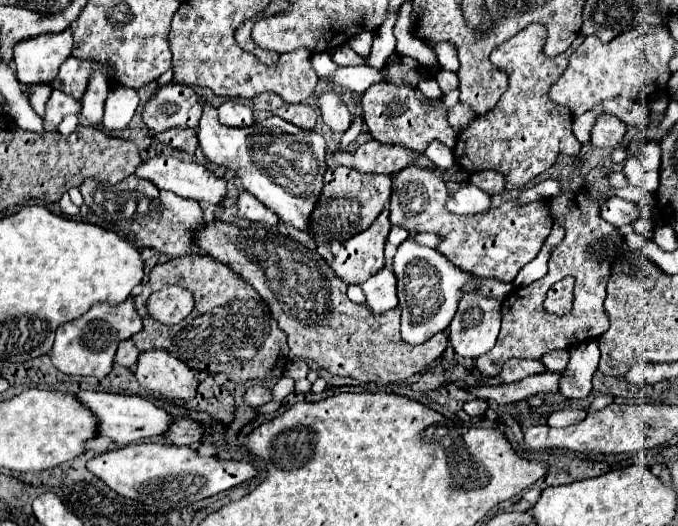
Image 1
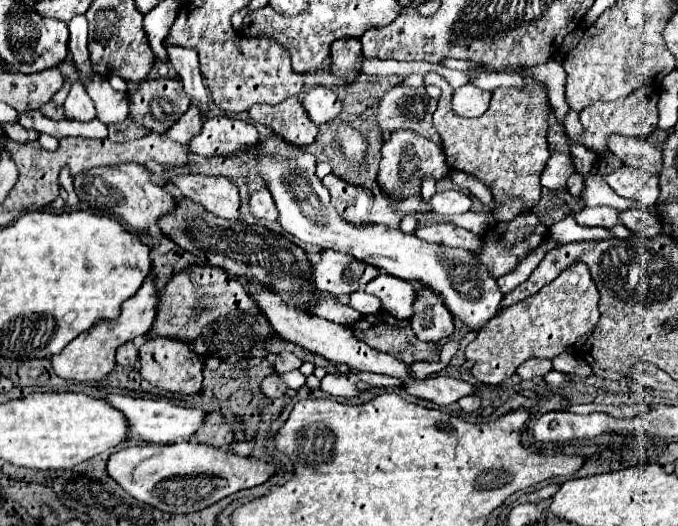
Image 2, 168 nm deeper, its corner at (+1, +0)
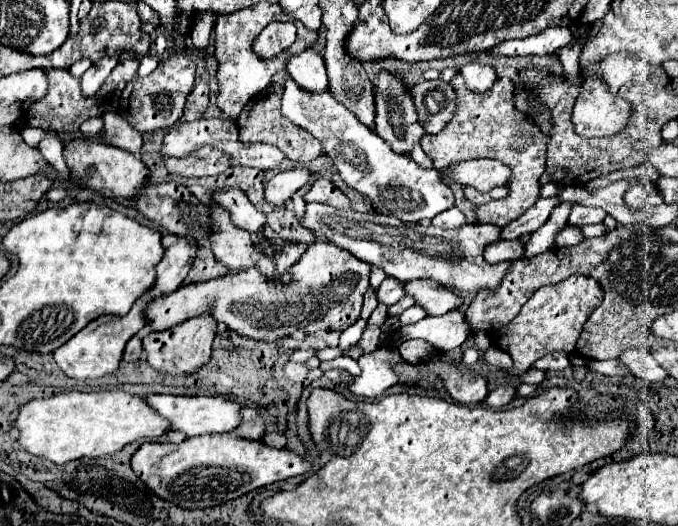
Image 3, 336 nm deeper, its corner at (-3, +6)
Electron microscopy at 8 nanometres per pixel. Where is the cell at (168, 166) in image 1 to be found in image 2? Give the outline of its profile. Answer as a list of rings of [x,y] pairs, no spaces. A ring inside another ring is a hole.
[[[177,175],[173,179],[173,185],[179,187],[179,191],[185,197],[203,205],[213,215],[223,217],[223,219],[239,219],[241,197],[233,181],[225,177]]]

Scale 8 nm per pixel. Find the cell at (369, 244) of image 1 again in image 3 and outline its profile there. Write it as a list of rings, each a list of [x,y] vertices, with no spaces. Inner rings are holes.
[[[317,241],[309,245],[303,257],[293,265],[291,275],[293,285],[269,281],[257,269],[249,269],[237,275],[225,275],[179,287],[175,293],[161,295],[149,303],[145,309],[147,325],[153,331],[163,331],[209,311],[215,321],[225,323],[239,335],[275,341],[297,329],[303,333],[319,333],[329,329],[343,331],[359,319],[363,295],[371,275],[371,265],[365,261],[359,261],[349,251],[343,251],[329,241]]]

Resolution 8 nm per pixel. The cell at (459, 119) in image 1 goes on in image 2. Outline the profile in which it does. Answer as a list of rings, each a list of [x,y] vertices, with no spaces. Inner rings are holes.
[[[471,83],[459,87],[453,95],[453,111],[461,117],[481,117],[489,109],[491,93]]]

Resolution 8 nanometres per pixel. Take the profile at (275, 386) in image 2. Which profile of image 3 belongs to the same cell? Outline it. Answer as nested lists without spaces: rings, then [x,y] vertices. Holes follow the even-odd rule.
[[[287,363],[283,371],[293,383],[303,383],[307,377],[307,367],[303,363]]]

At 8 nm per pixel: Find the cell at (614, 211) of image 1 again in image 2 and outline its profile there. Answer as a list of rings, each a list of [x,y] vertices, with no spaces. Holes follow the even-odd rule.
[[[587,207],[583,211],[573,213],[573,219],[585,227],[605,227],[611,229],[617,225],[617,211],[613,207]]]

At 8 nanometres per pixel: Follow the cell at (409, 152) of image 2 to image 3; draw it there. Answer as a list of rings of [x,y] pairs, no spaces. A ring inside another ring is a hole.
[[[379,73],[375,87],[377,87],[377,91],[375,91],[375,105],[377,105],[377,115],[375,115],[377,129],[375,131],[377,131],[377,135],[381,139],[385,139],[385,143],[389,143],[389,147],[393,151],[411,155],[413,145],[421,143],[425,129],[417,121],[417,113],[413,109],[413,101],[411,101],[411,95],[409,95],[405,83],[389,73]]]

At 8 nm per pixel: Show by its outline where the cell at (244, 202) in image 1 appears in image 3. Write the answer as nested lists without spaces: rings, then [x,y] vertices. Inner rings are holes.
[[[297,167],[291,171],[277,173],[271,181],[265,185],[265,199],[271,207],[283,207],[297,189],[301,189],[309,181],[309,169]]]

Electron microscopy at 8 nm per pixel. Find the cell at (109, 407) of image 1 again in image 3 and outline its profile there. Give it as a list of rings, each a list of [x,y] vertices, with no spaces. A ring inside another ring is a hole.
[[[141,395],[141,399],[153,407],[163,419],[169,421],[171,431],[183,431],[187,437],[203,433],[227,433],[241,423],[239,409],[241,405],[225,401],[223,397],[175,397],[175,395]]]

